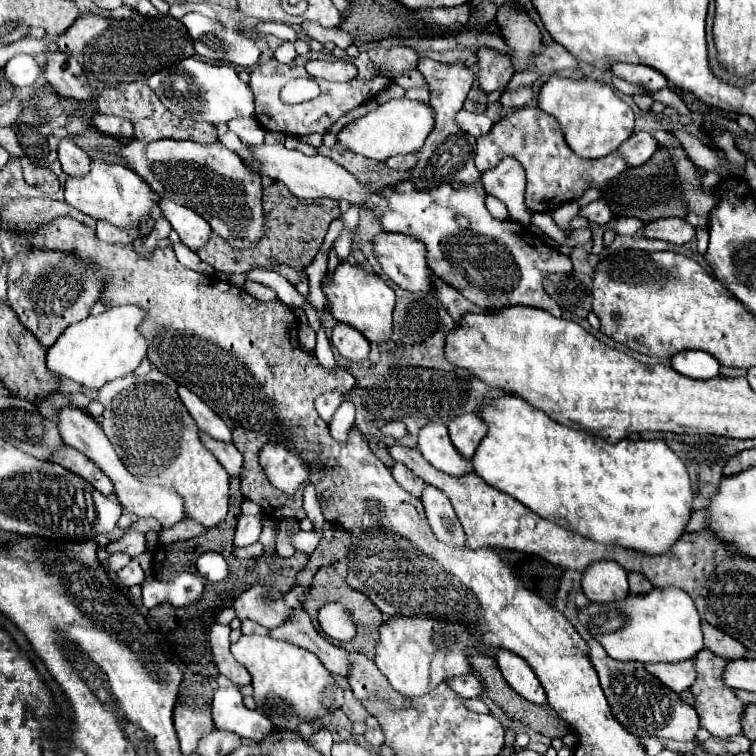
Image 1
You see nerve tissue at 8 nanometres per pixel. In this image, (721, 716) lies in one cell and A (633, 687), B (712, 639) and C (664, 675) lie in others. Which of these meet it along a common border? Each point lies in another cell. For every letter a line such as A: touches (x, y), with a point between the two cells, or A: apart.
A: touches (697, 715)
B: touches (715, 654)
C: touches (696, 673)

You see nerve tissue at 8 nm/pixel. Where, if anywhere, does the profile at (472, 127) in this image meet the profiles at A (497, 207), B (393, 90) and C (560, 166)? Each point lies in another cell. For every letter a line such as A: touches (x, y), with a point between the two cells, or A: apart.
A: apart
B: apart
C: touches (486, 133)

